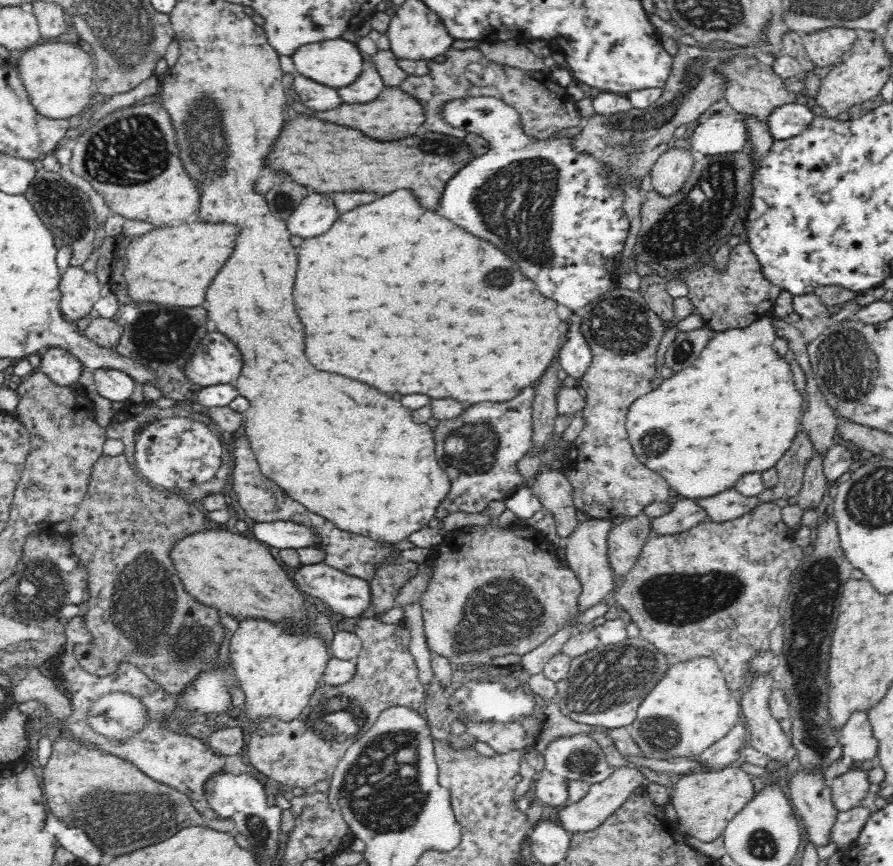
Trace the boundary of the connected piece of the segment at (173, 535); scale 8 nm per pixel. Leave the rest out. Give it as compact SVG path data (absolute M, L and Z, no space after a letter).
M102 455L96 462L90 473L86 495L70 520L70 530L64 534L70 539L78 565L87 568L88 596L85 600L88 612L84 617L91 640L88 644L77 644L72 651L88 674L99 677L112 674L122 661L126 661L141 668L158 686L177 695L204 669L214 665L220 644L224 641L218 610L201 603L185 590L169 555L178 539L211 529L212 525L196 505L186 501L182 492L150 485L134 466L128 464L126 455Z

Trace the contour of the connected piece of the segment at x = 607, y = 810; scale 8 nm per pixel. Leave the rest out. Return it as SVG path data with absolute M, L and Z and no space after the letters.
M613 767L612 774L605 778L602 782L590 785L588 794L574 804L566 804L563 809L558 811L558 823L566 829L566 831L588 832L598 828L611 814L614 814L631 796L636 788L644 789L649 784L646 775L636 767Z

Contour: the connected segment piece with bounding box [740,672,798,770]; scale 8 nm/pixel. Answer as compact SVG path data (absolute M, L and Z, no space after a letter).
M770 672L768 674L756 674L749 682L750 686L748 686L748 690L744 691L740 703L748 731L747 744L754 747L758 752L769 756L772 761L774 760L773 765L782 770L798 754L790 741L789 734L782 731L778 720L772 718L770 714L769 696L773 689L773 674Z

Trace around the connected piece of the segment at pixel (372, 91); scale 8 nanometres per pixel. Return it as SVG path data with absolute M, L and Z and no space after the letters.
M370 60L370 66L362 71L362 76L357 78L353 84L354 86L344 86L338 89L342 94L342 100L348 104L368 104L372 100L376 100L382 90L384 90L384 81L380 78L380 73L376 69L376 63Z

